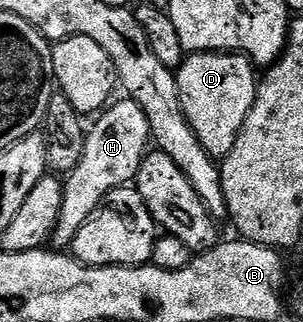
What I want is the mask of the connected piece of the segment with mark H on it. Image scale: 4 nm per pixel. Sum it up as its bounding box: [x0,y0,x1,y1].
[51,99,152,248]

